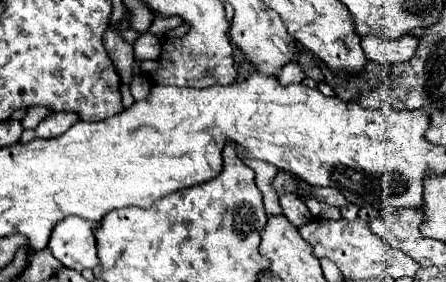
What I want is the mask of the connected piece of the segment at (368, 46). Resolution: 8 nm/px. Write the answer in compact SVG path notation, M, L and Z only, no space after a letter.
M374 34L362 36L362 50L368 60L380 62L380 64L396 64L396 62L408 62L418 46L418 38L406 34L396 40L386 40Z

